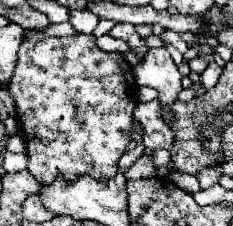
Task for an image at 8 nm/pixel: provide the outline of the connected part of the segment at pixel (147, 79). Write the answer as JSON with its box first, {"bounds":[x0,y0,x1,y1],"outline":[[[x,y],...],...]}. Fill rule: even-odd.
{"bounds":[133,48,181,122],"outline":[[[151,48],[133,72],[139,86],[151,86],[159,92],[159,102],[163,106],[161,118],[169,122],[171,114],[167,106],[177,100],[177,92],[181,90],[181,74],[169,52],[165,48]]]}

